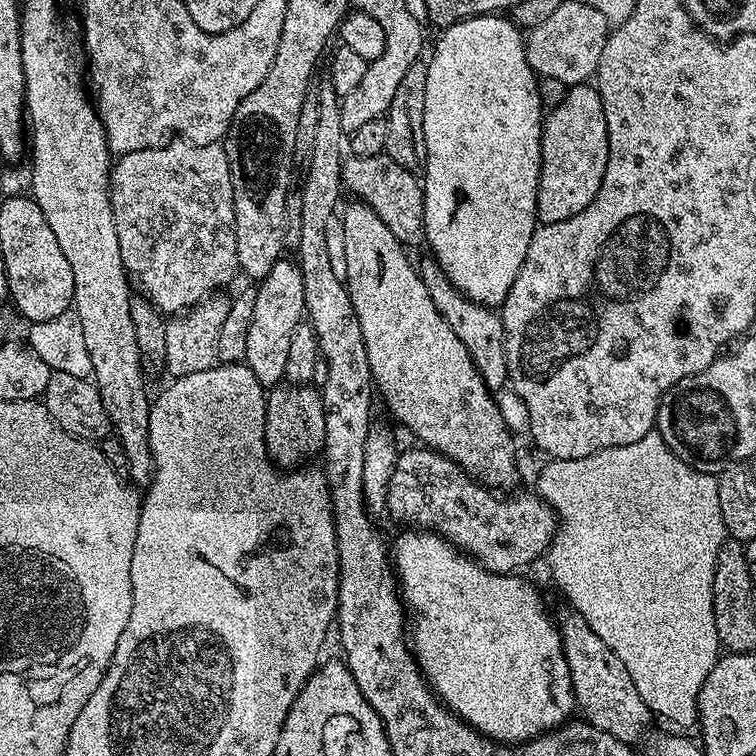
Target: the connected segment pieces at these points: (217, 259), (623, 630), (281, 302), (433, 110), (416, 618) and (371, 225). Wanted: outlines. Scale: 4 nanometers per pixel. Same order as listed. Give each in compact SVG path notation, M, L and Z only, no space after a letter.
M177 138L170 144L163 144L157 148L150 150L134 150L133 152L125 152L113 163L110 173L110 206L114 210L114 230L118 230L118 250L122 252L122 262L124 263L124 270L129 277L136 283L138 282L139 291L143 293L147 300L153 304L157 310L163 314L179 314L189 308L193 308L198 301L204 300L207 296L213 295L217 290L224 290L224 287L231 282L235 276L240 272L240 263L238 262L238 242L236 241L236 227L234 226L234 186L232 185L232 175L230 174L230 162L228 161L228 150L223 143L217 142L214 144L189 144L183 138Z
M653 430L647 432L638 442L630 442L630 446L614 446L603 448L595 452L593 456L578 458L577 460L549 459L548 464L540 468L536 476L534 491L541 500L553 508L556 512L558 527L556 537L552 539L546 553L548 568L556 579L558 587L564 591L564 596L569 600L571 611L582 614L586 622L590 622L590 630L618 654L622 666L630 673L638 694L642 694L642 702L651 710L653 717L669 720L677 724L677 729L688 730L697 723L696 707L698 706L698 694L706 682L706 674L714 670L717 660L722 655L720 639L718 638L718 626L714 626L714 566L718 562L718 550L722 548L722 542L726 539L726 529L722 518L722 506L718 506L718 479L711 472L699 472L694 470L686 462L679 460L666 446L666 442L660 437L660 433Z
M292 258L274 262L274 270L255 285L254 315L250 318L250 331L246 333L246 354L243 363L254 370L254 378L266 390L271 390L284 380L286 357L290 355L290 338L294 326L305 319L304 291L300 266Z
M485 14L469 16L456 24L447 25L443 29L440 41L432 52L432 60L427 61L426 102L424 103L424 137L426 138L426 166L422 173L424 186L424 239L427 247L432 247L431 259L436 261L446 278L466 298L475 304L485 304L487 308L496 310L503 305L506 294L510 294L510 286L514 286L514 278L518 278L518 270L522 270L522 262L526 258L526 250L530 250L530 238L537 230L536 195L540 181L540 129L544 127L546 109L539 100L539 84L536 71L526 62L524 36L521 29L512 23L504 14Z
M423 530L401 532L404 533L397 538L396 548L394 544L394 571L402 603L410 613L410 647L412 655L416 658L416 665L419 666L420 672L428 681L429 688L436 693L440 703L456 713L465 724L475 728L480 735L496 741L497 744L519 746L528 740L533 740L535 736L560 727L561 724L569 723L577 711L576 695L570 682L570 666L566 666L566 654L562 650L562 638L557 621L548 613L539 590L530 581L523 580L523 575L486 570L482 564L477 564L471 556L461 552L456 545L434 532Z
M353 199L351 203L348 205L345 203L343 205L343 208L345 207L344 212L342 208L342 211L339 213L340 221L342 222L342 235L344 235L346 245L346 274L343 279L348 286L350 302L354 306L354 314L358 314L358 326L362 326L366 358L370 362L372 383L379 399L380 396L384 399L384 404L392 411L393 418L398 423L405 424L420 439L417 441L423 447L430 448L433 452L439 452L441 456L454 461L462 471L472 477L472 479L477 480L479 484L484 485L485 488L493 490L511 489L513 487L511 484L516 480L516 448L512 445L512 436L508 433L508 424L504 421L504 416L500 413L500 408L496 405L495 398L492 397L495 395L493 395L488 385L480 377L480 371L476 369L474 362L470 358L470 350L466 350L466 346L462 346L462 340L454 334L454 330L450 330L450 324L442 318L438 306L434 306L434 298L430 298L430 290L426 290L426 282L420 277L417 265L414 263L414 260L412 264L411 258L404 253L407 251L402 247L400 240L394 238L394 234L390 234L390 226L386 226L386 222L382 222L382 218L378 218L378 214L374 214L374 210L370 210L370 206L366 206L361 200Z

